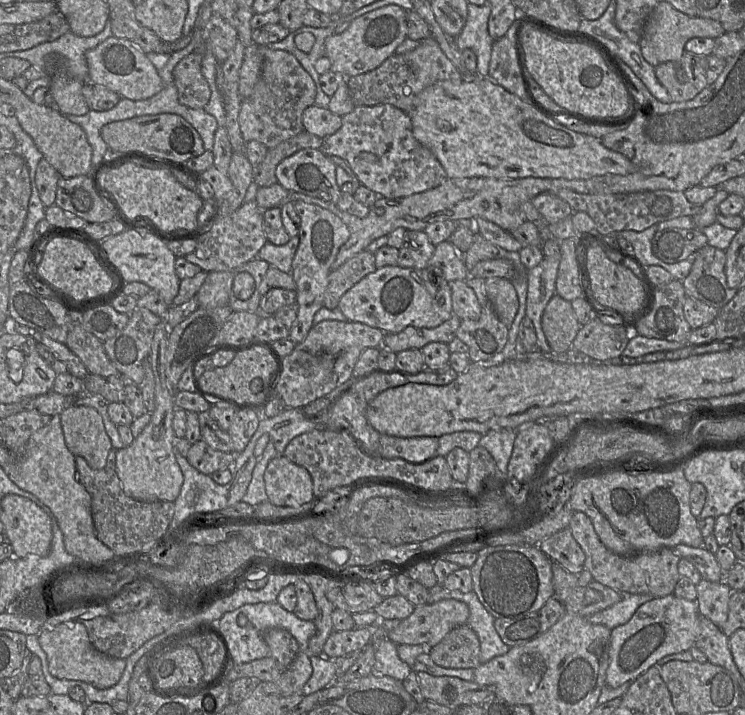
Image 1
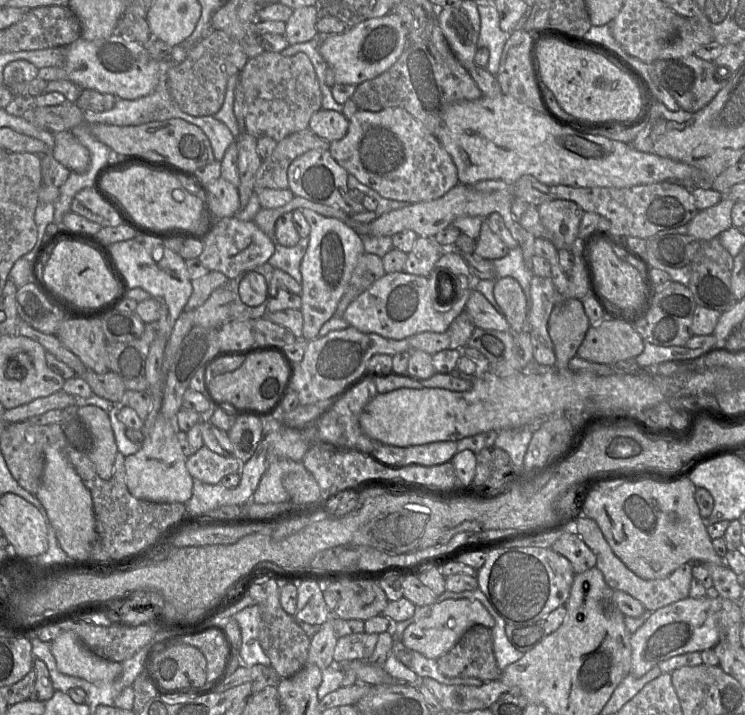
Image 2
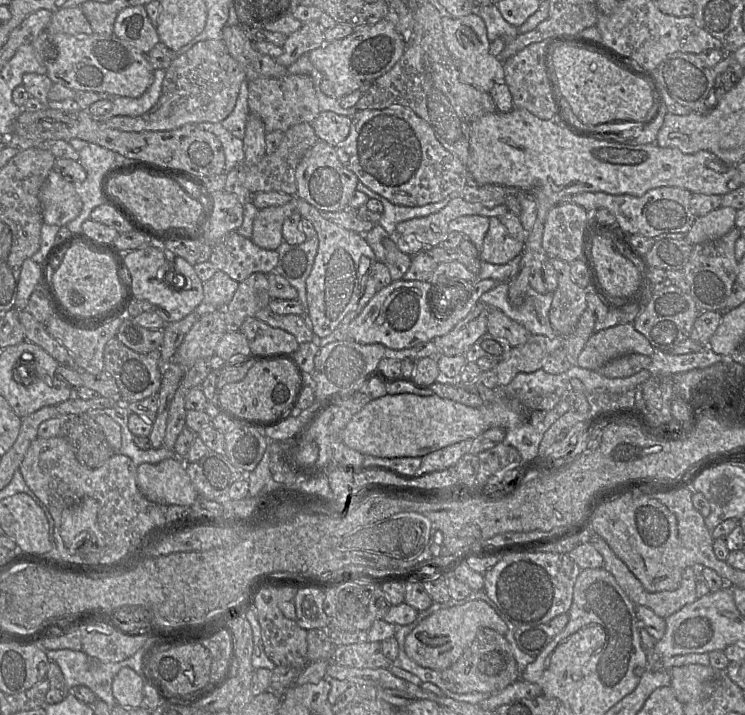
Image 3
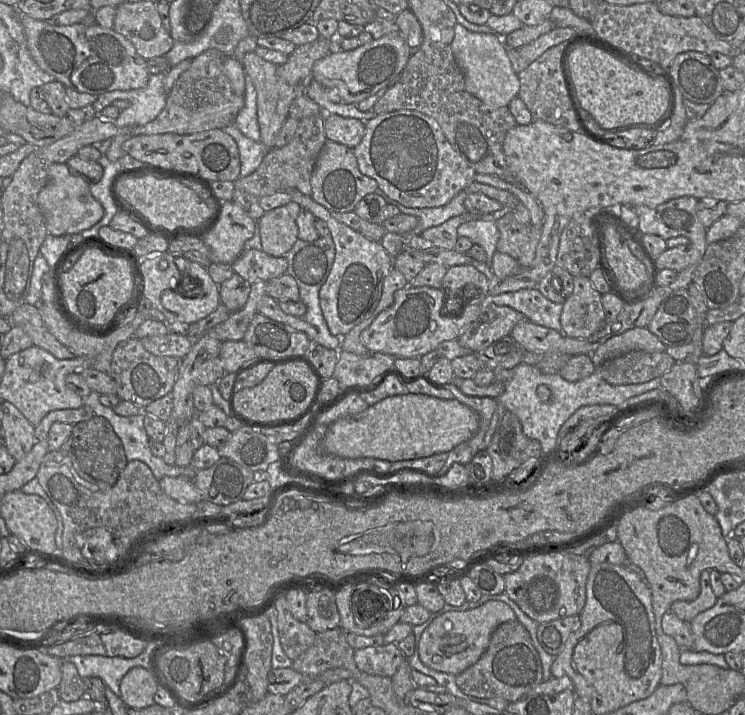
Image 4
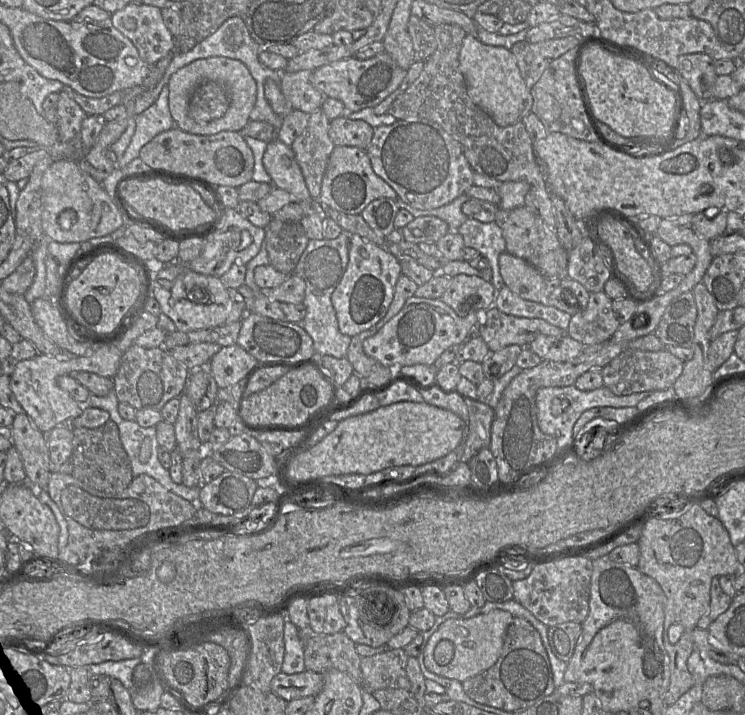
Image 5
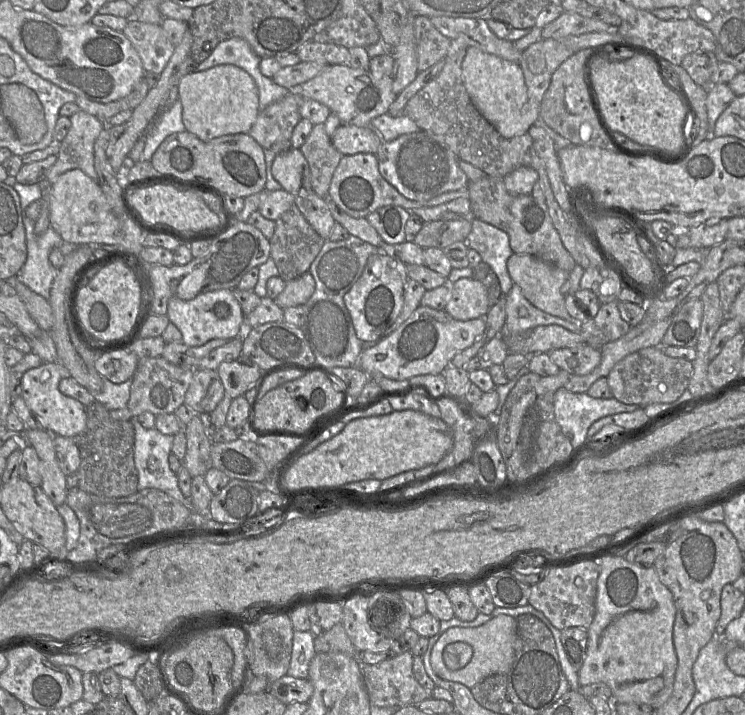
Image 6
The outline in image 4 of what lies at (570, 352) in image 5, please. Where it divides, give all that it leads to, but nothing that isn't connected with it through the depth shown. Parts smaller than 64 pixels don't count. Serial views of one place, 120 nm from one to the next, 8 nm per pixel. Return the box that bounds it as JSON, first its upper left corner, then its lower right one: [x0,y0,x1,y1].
[510,319,564,352]

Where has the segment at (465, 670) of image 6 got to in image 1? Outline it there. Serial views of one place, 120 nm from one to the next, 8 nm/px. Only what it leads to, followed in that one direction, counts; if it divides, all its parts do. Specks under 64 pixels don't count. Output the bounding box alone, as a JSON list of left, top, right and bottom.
[371,599,470,650]

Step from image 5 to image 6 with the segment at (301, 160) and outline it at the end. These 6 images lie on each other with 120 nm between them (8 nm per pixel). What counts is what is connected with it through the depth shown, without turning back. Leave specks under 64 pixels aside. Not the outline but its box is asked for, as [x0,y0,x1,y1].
[300,123,343,198]

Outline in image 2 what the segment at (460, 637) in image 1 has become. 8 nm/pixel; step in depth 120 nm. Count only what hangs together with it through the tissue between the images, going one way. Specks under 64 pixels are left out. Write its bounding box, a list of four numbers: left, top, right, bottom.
[437,625,501,682]

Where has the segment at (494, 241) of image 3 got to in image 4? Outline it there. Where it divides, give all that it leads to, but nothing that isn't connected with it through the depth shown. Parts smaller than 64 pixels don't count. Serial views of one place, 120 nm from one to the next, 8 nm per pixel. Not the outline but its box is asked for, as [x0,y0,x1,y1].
[496,212,541,268]

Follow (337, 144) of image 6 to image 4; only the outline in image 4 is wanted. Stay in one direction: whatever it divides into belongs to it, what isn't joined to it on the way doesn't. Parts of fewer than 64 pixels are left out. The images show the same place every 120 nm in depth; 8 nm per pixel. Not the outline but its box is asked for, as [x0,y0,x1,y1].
[324,113,365,148]

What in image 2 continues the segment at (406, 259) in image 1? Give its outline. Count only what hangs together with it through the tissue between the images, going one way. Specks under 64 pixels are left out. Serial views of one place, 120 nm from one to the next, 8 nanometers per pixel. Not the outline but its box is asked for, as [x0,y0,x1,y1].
[402,236,442,276]

